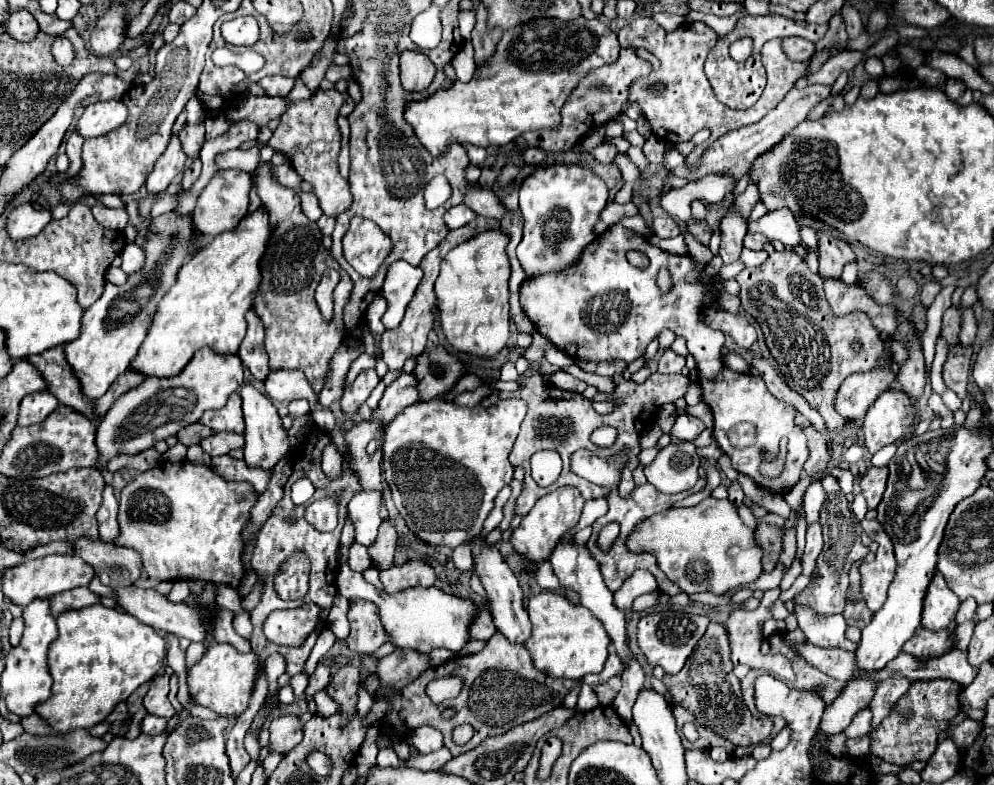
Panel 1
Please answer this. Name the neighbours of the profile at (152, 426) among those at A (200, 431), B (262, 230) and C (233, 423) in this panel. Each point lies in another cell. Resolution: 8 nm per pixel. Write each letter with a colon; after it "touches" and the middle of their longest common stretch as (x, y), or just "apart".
A: touches (186, 425)
B: touches (191, 360)
C: touches (219, 407)

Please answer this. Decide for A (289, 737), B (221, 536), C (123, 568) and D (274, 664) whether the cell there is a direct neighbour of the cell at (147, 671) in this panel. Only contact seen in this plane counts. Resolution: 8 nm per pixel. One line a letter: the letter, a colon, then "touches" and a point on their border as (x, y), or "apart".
A: apart
B: apart
C: apart
D: apart

